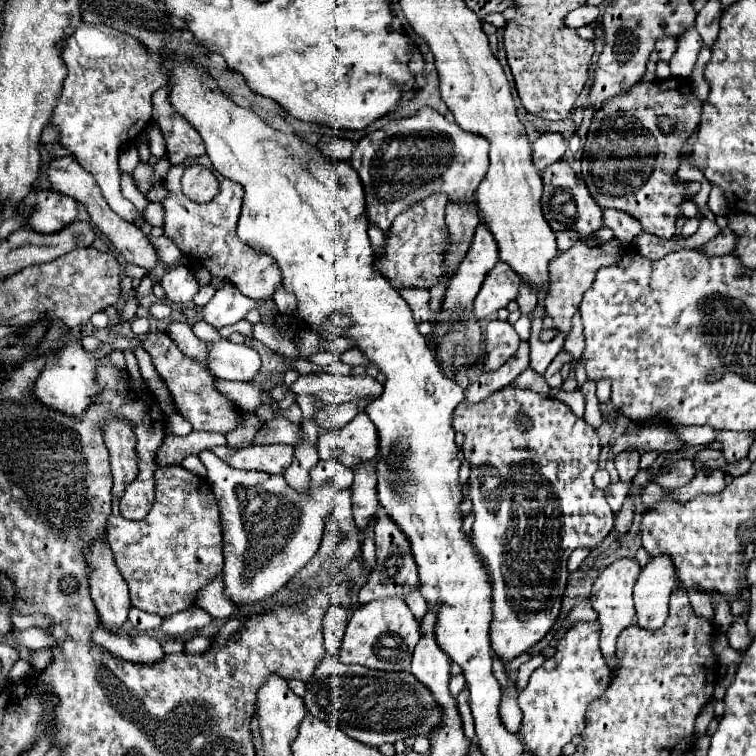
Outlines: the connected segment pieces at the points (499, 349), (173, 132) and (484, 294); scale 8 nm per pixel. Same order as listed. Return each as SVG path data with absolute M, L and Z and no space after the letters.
M490 321L486 327L486 361L484 371L500 369L518 349L520 337L508 321Z
M166 87L158 89L152 95L152 107L154 107L152 119L156 125L160 125L164 133L166 153L172 165L184 163L186 157L200 157L206 153L198 131L190 127L190 123L170 107Z
M498 261L496 267L486 275L484 285L474 301L474 315L478 319L484 319L506 307L518 297L518 285L520 277L506 263Z

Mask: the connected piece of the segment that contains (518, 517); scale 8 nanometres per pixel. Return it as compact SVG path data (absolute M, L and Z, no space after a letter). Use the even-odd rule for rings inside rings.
M504 387L502 391L496 391L492 395L488 395L486 399L478 401L478 403L468 403L462 401L458 403L458 407L454 409L454 419L452 419L452 427L460 433L464 433L466 441L464 441L464 459L470 461L470 479L468 479L468 495L472 499L474 511L476 511L476 519L474 519L474 529L472 529L472 543L480 553L482 563L488 569L490 575L490 583L492 583L492 605L494 605L494 621L492 621L492 629L490 629L490 639L492 639L492 653L502 659L504 663L510 663L512 659L530 653L530 649L554 627L560 609L562 609L562 597L564 597L564 589L568 585L568 557L576 547L596 547L600 541L604 541L604 537L612 531L614 527L614 511L610 509L610 505L606 503L604 491L600 491L594 483L592 483L592 475L598 469L598 457L600 457L600 445L598 445L598 435L594 431L594 427L590 427L584 419L576 417L568 405L564 405L562 401L556 401L552 397L542 397L536 393L530 393L526 389L520 387ZM518 415L526 415L528 421L522 425Z

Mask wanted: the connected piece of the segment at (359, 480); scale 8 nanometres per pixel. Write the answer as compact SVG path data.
M374 461L362 463L354 471L354 483L352 483L352 517L356 521L358 529L364 529L372 517L380 509L378 497L376 497L376 467Z

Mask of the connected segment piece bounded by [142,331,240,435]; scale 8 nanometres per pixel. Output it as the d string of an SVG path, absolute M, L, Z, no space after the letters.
M162 331L148 333L142 347L150 353L156 371L164 379L164 383L166 383L172 399L174 399L176 411L192 423L194 431L216 431L216 433L226 435L228 431L232 431L240 423L240 411L230 401L226 401L226 397L222 393L216 391L214 375L208 369L204 369L200 363L186 357L172 343L168 333L162 333Z

